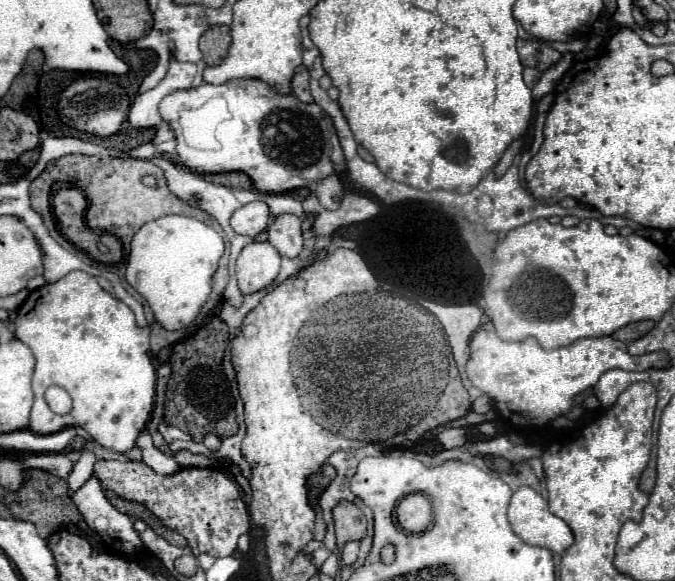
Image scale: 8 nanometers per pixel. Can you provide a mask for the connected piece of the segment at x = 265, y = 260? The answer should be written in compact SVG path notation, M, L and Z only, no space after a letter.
M249 243L237 257L237 279L243 295L257 293L273 283L279 275L281 255L275 247L265 243Z

